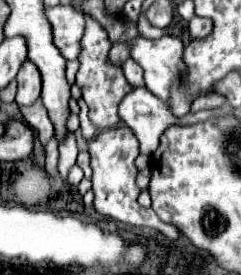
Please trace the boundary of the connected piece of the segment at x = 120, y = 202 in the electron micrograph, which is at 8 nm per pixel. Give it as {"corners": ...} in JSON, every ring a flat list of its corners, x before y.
{"corners":[[125,125,107,129,107,131,95,135,95,163,91,163,91,169,93,169,91,181,93,181,93,193,95,193,93,207,99,209,101,215,113,217,121,223,129,223,133,227,151,227,175,243,179,239,179,231,173,225,159,221,159,217,155,215,153,209,145,209,137,203,139,187,135,183,137,169,133,163,137,155,139,155,139,141,137,141,135,133]]}

